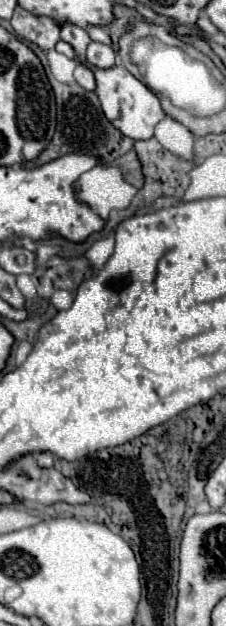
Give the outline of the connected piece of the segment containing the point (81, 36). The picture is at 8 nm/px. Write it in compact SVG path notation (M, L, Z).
M66 24L66 26L62 26L62 40L64 42L68 42L72 48L74 48L74 52L76 52L76 60L82 64L82 62L86 62L86 46L90 44L90 36L88 36L88 32L84 30L84 28L78 28L78 26L74 26L74 24Z

